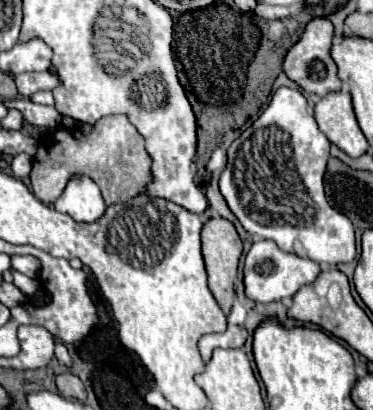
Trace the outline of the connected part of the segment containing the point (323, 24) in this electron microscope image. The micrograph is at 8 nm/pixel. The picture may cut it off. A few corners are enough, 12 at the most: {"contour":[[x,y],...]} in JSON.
{"contour":[[312,18],[282,70],[304,92],[342,88],[332,22]]}

